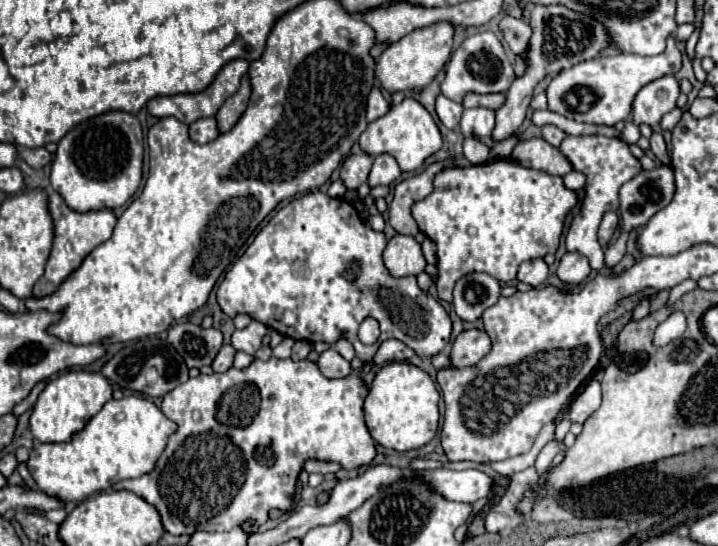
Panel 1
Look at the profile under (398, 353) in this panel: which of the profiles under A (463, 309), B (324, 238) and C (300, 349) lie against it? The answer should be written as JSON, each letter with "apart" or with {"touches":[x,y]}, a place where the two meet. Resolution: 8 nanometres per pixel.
{"A":"apart","B":{"touches":[401,342]},"C":"apart"}

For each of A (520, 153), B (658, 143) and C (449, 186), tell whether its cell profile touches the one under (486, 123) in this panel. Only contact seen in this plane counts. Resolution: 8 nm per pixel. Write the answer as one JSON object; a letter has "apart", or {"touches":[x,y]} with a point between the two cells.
{"A":"apart","B":"apart","C":"apart"}

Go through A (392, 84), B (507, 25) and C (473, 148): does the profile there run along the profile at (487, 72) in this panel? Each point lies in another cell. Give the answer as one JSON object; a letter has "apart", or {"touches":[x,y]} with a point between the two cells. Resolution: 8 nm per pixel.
{"A":{"touches":[450,55]},"B":{"touches":[502,40]},"C":"apart"}

